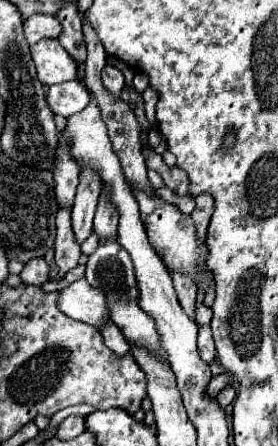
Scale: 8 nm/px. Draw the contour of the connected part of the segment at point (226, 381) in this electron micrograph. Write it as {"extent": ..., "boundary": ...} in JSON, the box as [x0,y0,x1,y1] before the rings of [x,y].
{"extent":[206,375,232,399],"boundary":[[[216,375],[216,377],[210,379],[210,383],[208,383],[208,387],[206,387],[206,395],[212,397],[212,399],[216,399],[216,395],[218,395],[226,385],[230,385],[230,383],[232,383],[230,375]]]}

